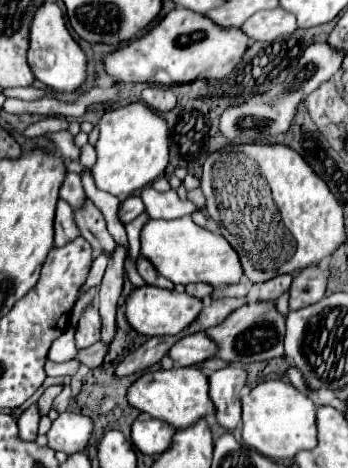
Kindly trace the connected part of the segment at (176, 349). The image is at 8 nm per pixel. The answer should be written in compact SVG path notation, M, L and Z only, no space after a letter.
M197 332L181 338L169 350L169 356L175 360L175 366L197 366L209 358L215 358L215 342L211 342L205 332Z

